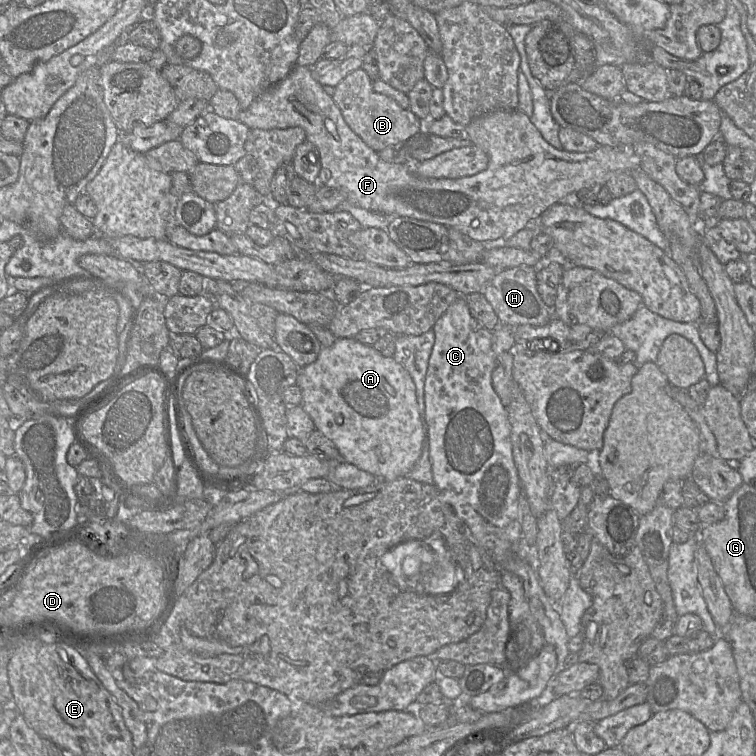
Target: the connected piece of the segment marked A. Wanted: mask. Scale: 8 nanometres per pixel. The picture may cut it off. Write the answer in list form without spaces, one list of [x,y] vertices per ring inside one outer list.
[[[336,338],[331,346],[321,348],[314,362],[299,368],[296,385],[301,390],[301,407],[312,419],[315,429],[335,444],[343,461],[369,472],[378,481],[408,477],[421,456],[426,425],[419,413],[414,381],[393,357],[385,357],[355,338]]]

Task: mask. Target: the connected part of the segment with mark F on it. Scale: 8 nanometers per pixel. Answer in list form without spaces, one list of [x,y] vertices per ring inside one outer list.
[[[296,65],[290,71],[290,73],[280,82],[271,86],[270,88],[263,91],[258,97],[251,103],[251,105],[245,109],[241,110],[237,118],[241,123],[245,124],[249,129],[284,129],[290,127],[300,127],[305,131],[306,140],[311,142],[318,150],[320,159],[320,171],[317,179],[317,186],[328,186],[333,188],[342,189],[347,194],[347,204],[355,205],[357,207],[363,208],[365,210],[380,213],[387,216],[404,216],[411,217],[418,220],[430,221],[445,226],[455,228],[462,233],[468,235],[470,238],[479,241],[490,241],[496,240],[498,238],[503,238],[508,240],[512,238],[517,232],[523,229],[527,223],[545,212],[550,206],[560,203],[561,200],[566,198],[569,194],[578,192],[581,189],[593,188],[595,186],[605,185],[607,181],[614,176],[622,172],[631,173],[632,170],[640,167],[641,160],[638,155],[635,154],[632,147],[609,147],[609,146],[599,146],[596,150],[591,152],[569,152],[563,149],[558,150],[552,145],[550,145],[538,131],[538,129],[533,125],[531,119],[523,112],[516,110],[498,110],[493,112],[488,112],[474,118],[467,126],[467,139],[469,139],[474,145],[482,149],[489,158],[488,167],[473,176],[467,176],[457,179],[448,178],[423,178],[414,173],[414,169],[410,167],[410,163],[401,162],[384,162],[378,155],[378,152],[370,148],[345,122],[338,106],[332,99],[332,96],[328,95],[324,90],[323,86],[319,84],[312,76],[310,67]]]

